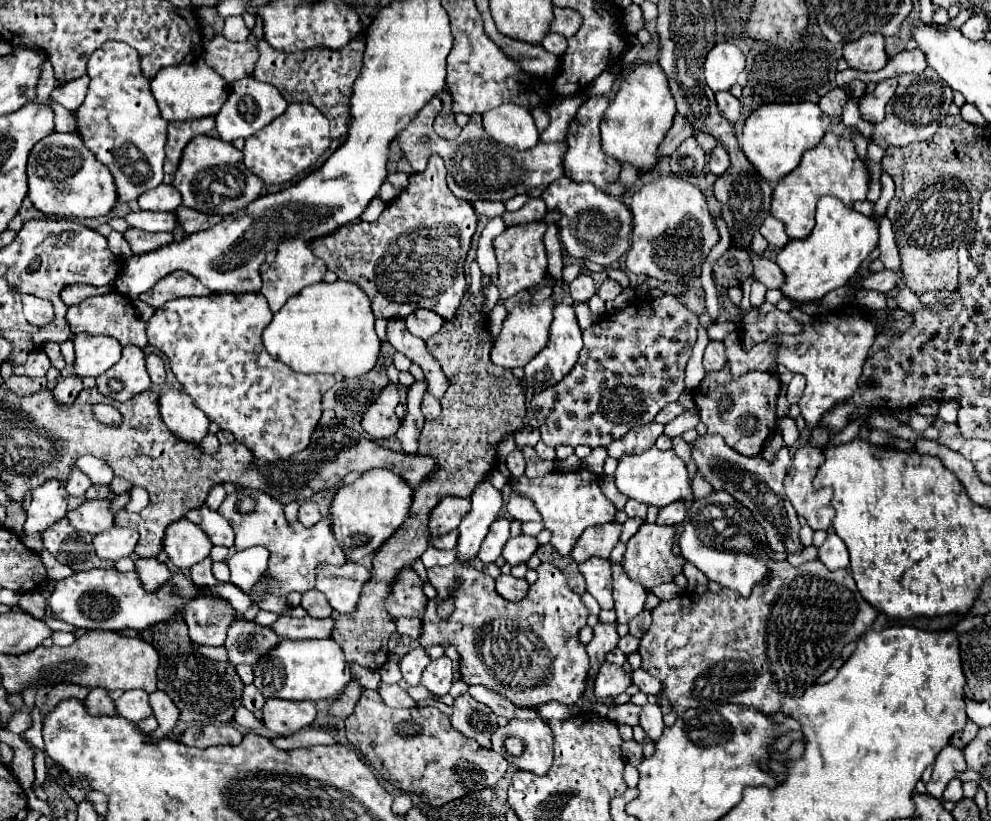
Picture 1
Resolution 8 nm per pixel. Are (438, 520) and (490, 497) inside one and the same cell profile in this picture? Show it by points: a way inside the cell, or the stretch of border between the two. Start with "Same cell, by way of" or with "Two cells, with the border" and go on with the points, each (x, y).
Two cells, with the border (458, 529), (461, 520), (469, 513), (469, 510), (472, 506), (472, 502), (469, 495)

